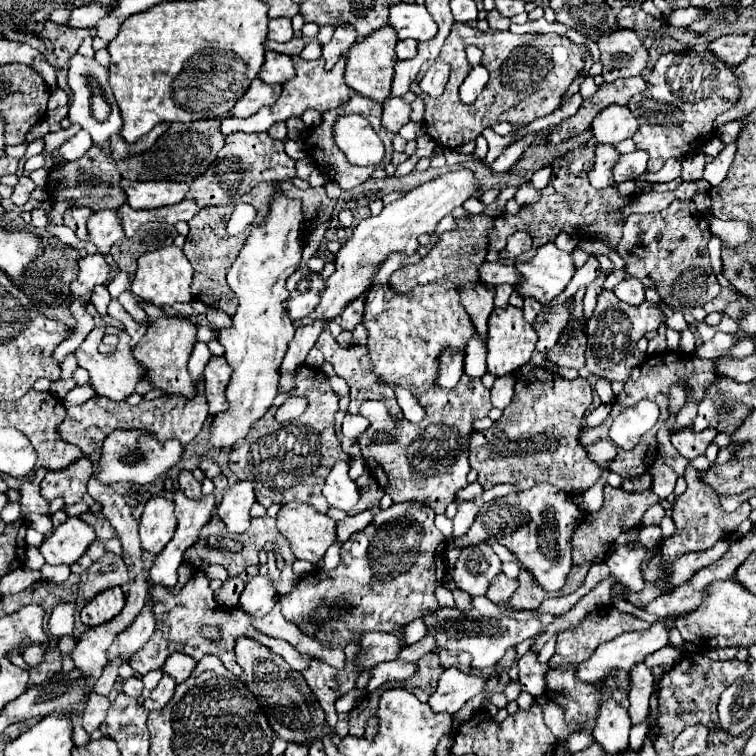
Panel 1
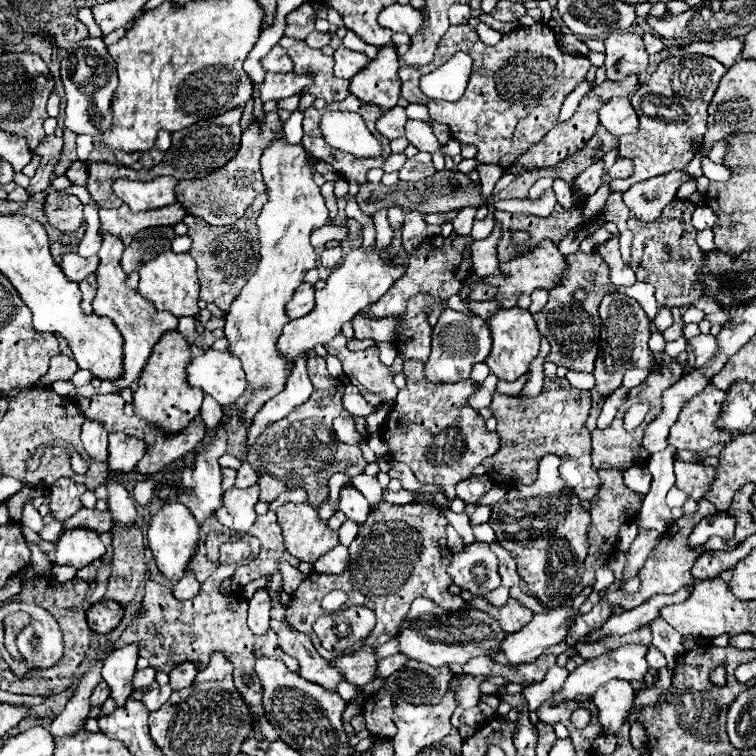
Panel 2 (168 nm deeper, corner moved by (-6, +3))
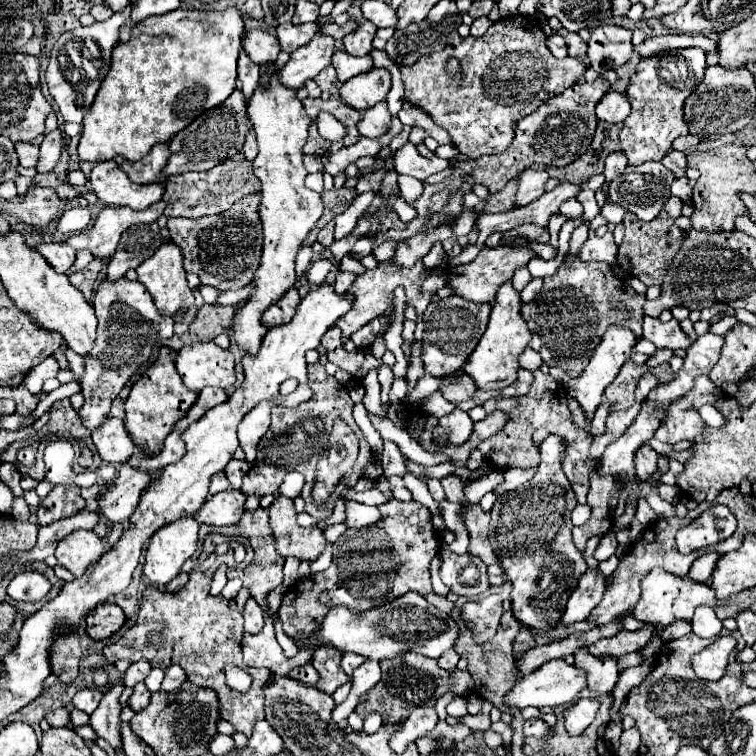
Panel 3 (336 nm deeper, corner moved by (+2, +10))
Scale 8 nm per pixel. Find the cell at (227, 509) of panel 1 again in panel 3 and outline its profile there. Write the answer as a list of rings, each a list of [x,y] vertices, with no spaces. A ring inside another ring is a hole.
[[[225,490],[215,496],[209,496],[209,500],[197,512],[195,520],[199,524],[209,526],[231,526],[241,520],[243,512],[245,512],[245,494],[239,490]]]

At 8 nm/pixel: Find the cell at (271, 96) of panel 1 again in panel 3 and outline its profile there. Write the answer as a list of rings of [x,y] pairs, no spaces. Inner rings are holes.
[[[315,34],[315,38],[297,48],[291,54],[291,60],[279,70],[279,80],[287,88],[303,88],[305,80],[315,78],[323,68],[331,64],[331,56],[335,52],[335,38],[327,34]]]

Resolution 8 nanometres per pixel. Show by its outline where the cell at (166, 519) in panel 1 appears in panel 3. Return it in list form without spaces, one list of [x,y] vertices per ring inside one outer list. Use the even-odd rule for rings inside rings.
[[[181,518],[153,534],[143,566],[143,574],[153,586],[165,586],[181,572],[185,560],[197,550],[197,532],[195,518]]]

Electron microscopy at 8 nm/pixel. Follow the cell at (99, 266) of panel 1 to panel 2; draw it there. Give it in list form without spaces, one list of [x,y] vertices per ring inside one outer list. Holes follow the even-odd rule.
[[[69,253],[69,255],[63,255],[59,259],[59,265],[61,265],[63,273],[71,281],[75,281],[75,283],[81,283],[85,277],[95,273],[97,271],[97,263],[99,263],[97,255],[93,255],[93,257],[81,257],[77,253]]]

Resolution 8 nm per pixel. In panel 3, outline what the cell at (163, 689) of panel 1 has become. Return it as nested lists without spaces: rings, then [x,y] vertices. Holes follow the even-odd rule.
[[[139,682],[135,688],[133,688],[133,694],[131,694],[131,698],[129,698],[129,706],[131,706],[131,710],[133,712],[141,712],[141,710],[145,710],[145,706],[149,704],[149,690],[147,690],[147,686],[143,684],[143,682]]]

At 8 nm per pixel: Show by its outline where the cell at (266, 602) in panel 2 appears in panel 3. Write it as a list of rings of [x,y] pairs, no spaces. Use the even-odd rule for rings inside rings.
[[[255,598],[247,600],[245,610],[243,610],[243,618],[245,618],[245,632],[249,632],[249,634],[257,634],[265,626],[263,608],[255,602]]]

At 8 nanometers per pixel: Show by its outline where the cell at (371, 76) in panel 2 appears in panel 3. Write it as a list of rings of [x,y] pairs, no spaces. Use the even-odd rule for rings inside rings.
[[[373,68],[365,74],[359,74],[341,86],[341,100],[357,110],[373,108],[383,102],[391,88],[391,76],[385,68]]]

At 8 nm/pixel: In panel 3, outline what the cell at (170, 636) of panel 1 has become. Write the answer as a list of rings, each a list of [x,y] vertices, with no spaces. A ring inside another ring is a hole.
[[[191,572],[189,582],[175,594],[161,592],[155,586],[149,586],[143,592],[141,610],[137,622],[119,638],[119,642],[105,646],[103,656],[109,662],[127,658],[131,662],[147,660],[151,668],[167,670],[171,664],[179,664],[191,684],[197,688],[211,688],[221,702],[221,718],[231,722],[237,732],[243,732],[247,738],[257,720],[265,718],[263,688],[271,678],[269,670],[249,668],[243,662],[241,654],[241,634],[243,634],[243,616],[235,602],[227,602],[223,596],[209,594],[209,572]],[[233,664],[251,674],[249,692],[235,692],[225,682],[225,666]]]

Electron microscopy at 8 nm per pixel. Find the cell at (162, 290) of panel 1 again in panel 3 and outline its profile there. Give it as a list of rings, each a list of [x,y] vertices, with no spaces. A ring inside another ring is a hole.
[[[173,242],[159,246],[157,252],[137,268],[137,280],[149,290],[149,294],[153,296],[153,302],[161,314],[171,316],[175,322],[185,322],[185,324],[191,324],[195,320],[195,314],[197,314],[195,298],[193,298],[193,292],[185,278],[181,250]]]

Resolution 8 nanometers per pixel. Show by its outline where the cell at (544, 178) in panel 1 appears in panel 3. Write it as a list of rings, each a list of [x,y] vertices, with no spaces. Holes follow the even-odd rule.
[[[567,200],[567,202],[561,204],[559,212],[561,212],[563,216],[567,216],[569,220],[577,220],[579,216],[583,216],[583,206],[581,206],[577,200]]]

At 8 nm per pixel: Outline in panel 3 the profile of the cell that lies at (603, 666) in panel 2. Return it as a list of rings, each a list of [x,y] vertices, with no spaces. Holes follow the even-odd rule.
[[[551,660],[545,666],[537,668],[535,672],[519,678],[513,686],[513,690],[509,690],[509,694],[505,696],[503,706],[507,708],[527,708],[527,706],[535,706],[535,708],[555,708],[561,704],[569,704],[573,702],[573,698],[585,688],[585,672],[579,670],[577,666],[567,664],[565,660]]]

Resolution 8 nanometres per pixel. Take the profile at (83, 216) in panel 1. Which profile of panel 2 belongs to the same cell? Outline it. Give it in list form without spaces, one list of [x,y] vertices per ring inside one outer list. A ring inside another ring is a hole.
[[[63,191],[47,193],[45,215],[59,231],[77,231],[85,223],[83,203],[75,195],[67,195]]]

